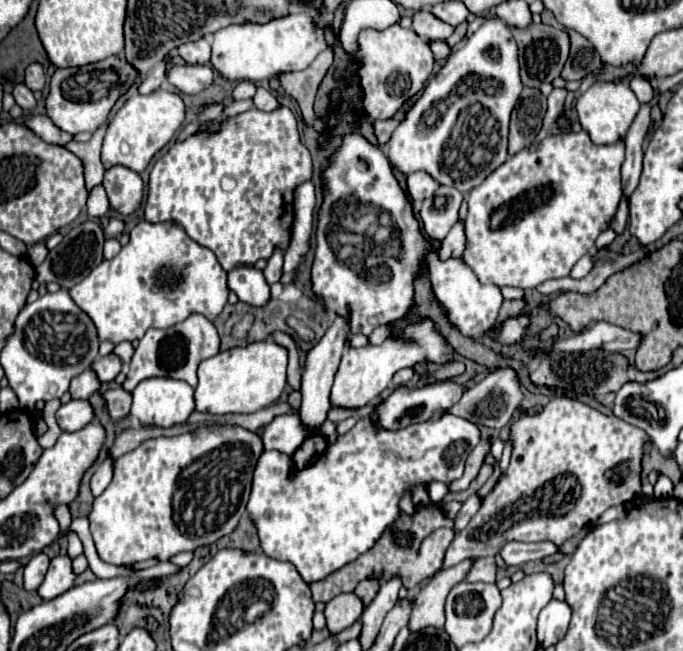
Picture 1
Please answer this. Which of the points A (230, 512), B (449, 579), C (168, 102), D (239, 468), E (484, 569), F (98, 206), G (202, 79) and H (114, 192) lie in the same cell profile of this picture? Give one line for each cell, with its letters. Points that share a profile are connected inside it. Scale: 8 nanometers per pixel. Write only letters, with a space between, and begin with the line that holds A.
A D
B
C
E
F
G
H

